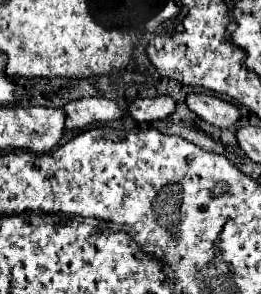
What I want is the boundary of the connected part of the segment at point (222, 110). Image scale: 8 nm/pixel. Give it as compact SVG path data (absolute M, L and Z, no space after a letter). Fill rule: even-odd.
M187 94L185 102L191 112L213 126L233 126L239 120L239 110L233 104L211 94Z

